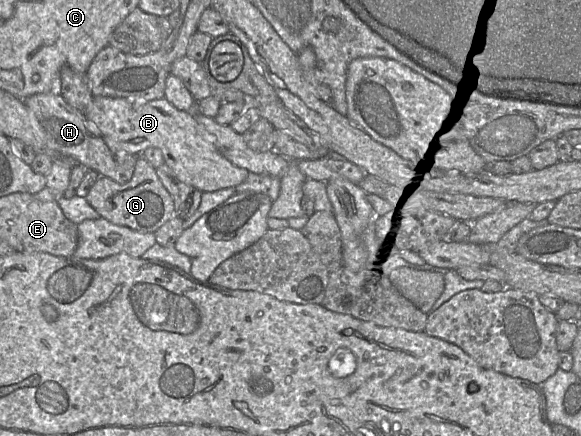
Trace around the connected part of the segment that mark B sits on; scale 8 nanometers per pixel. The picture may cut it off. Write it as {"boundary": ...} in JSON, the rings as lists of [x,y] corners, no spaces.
{"boundary":[[[95,96],[85,114],[100,130],[113,152],[142,155],[149,147],[159,148],[165,163],[177,178],[202,192],[235,187],[246,180],[247,169],[227,160],[196,121],[192,111],[174,107],[166,98],[137,101],[120,97]]]}

